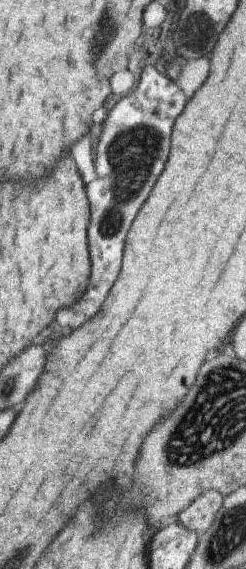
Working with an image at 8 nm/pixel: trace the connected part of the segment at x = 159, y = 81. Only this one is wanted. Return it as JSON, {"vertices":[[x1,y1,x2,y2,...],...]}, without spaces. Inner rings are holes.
{"vertices":[[142,64,141,69,137,88,110,110,95,146,95,180,84,188,90,212,86,228,90,275,83,298,63,312,57,312,55,319,59,331,67,331,67,326,71,330,79,328,103,304,121,266,121,250,129,224,163,170,169,154,171,126,185,104,179,87,165,74,149,64,147,68]]}

